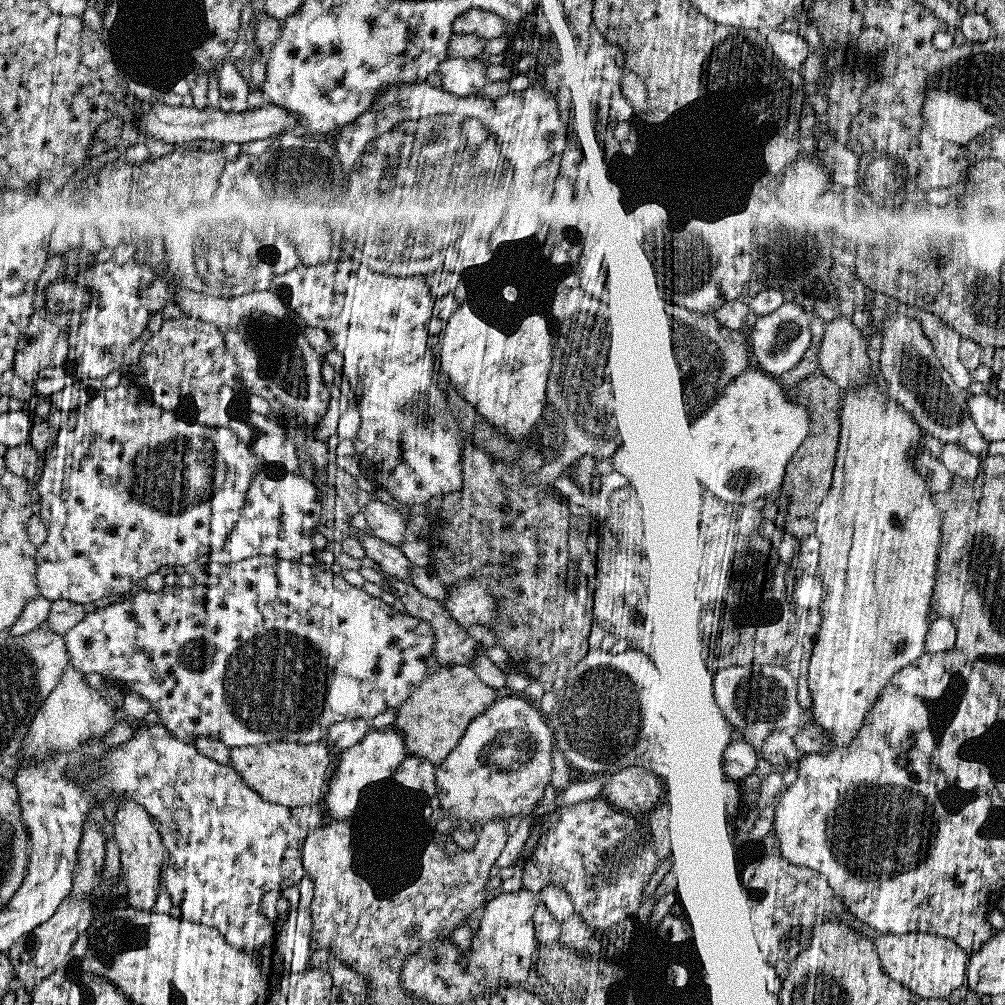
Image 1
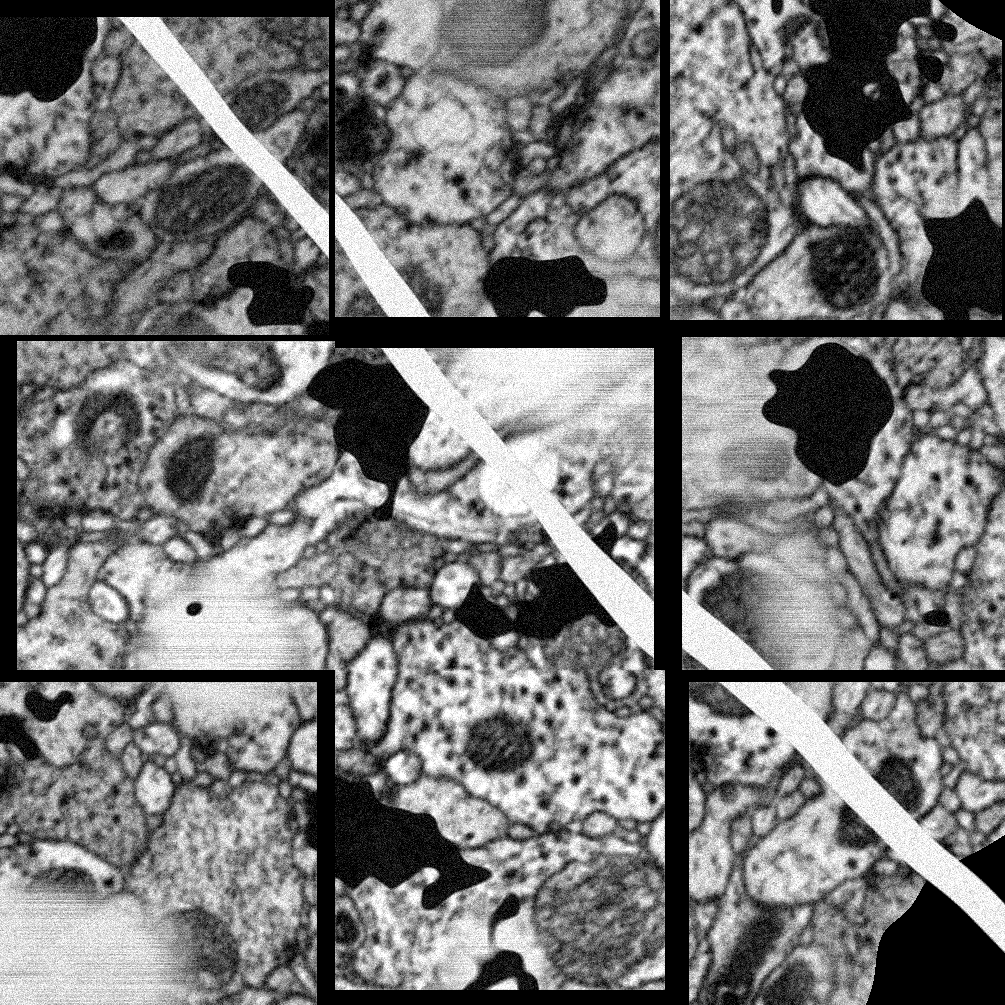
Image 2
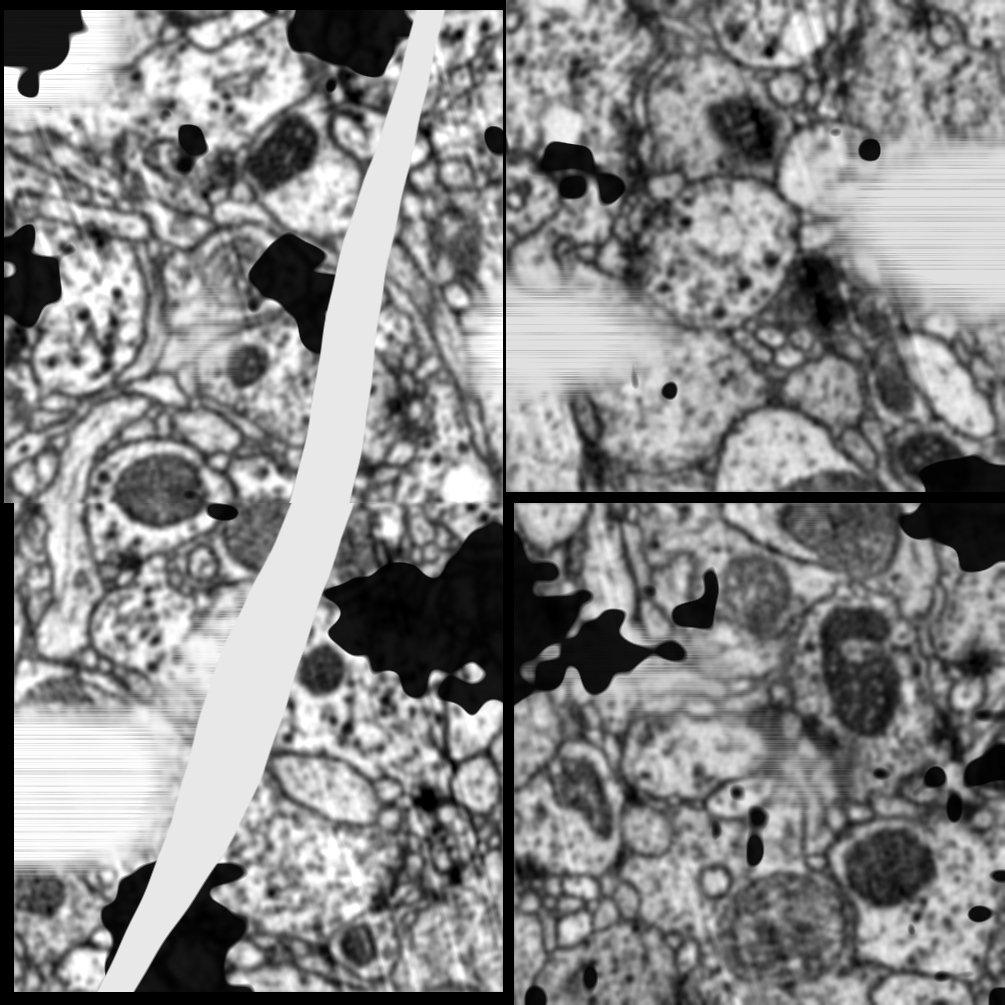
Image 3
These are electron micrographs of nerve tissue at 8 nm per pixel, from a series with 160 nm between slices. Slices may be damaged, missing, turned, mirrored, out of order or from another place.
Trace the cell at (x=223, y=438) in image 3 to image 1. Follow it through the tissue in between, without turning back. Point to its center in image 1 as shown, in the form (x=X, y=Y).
(x=270, y=441)

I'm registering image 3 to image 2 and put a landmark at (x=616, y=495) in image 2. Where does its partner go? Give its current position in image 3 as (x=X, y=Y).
(x=384, y=460)

